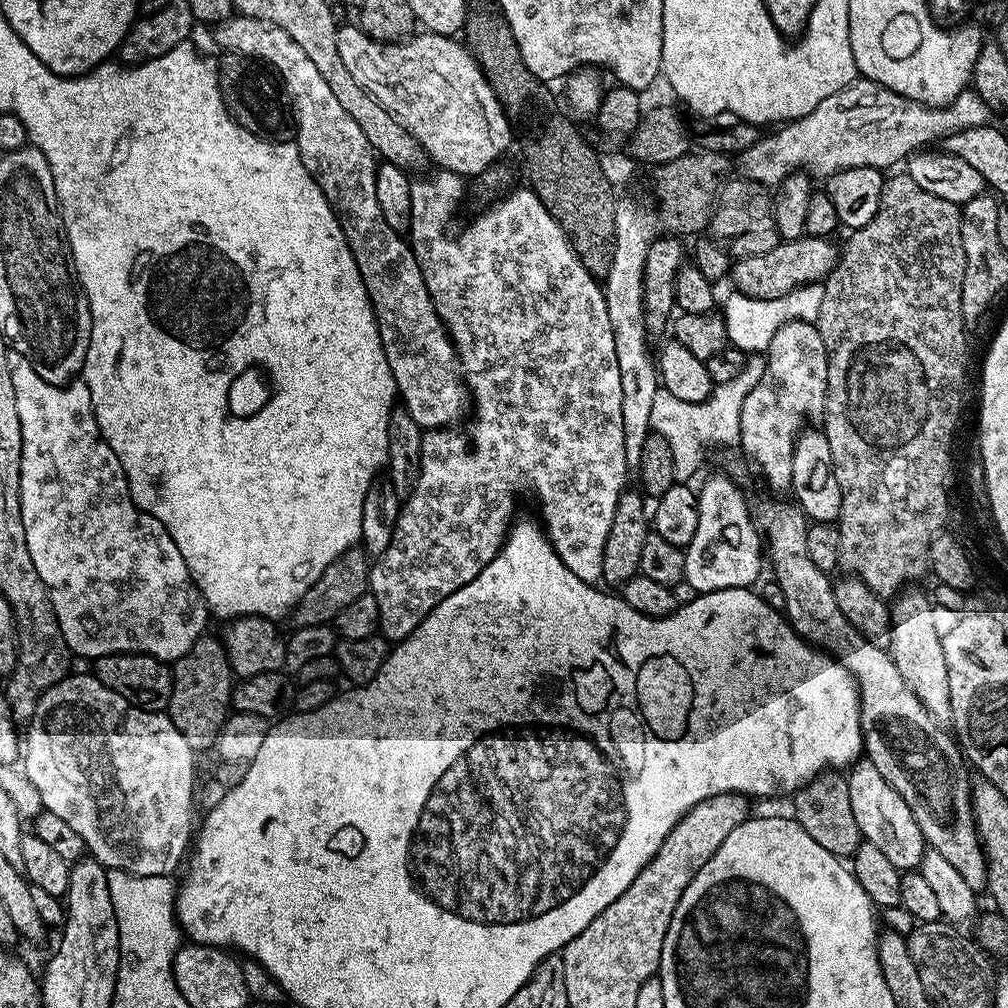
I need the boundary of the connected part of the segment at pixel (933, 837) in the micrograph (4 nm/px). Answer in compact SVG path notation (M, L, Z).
M768 500L754 512L754 519L766 541L766 556L772 559L772 572L775 582L782 588L785 598L783 615L792 629L802 640L823 650L834 660L839 660L841 666L856 679L856 688L860 692L860 729L864 731L864 752L866 759L878 766L878 774L902 794L906 806L914 814L918 826L922 830L925 841L942 858L950 861L950 866L966 878L966 886L974 890L985 887L988 879L988 862L984 859L984 848L976 834L976 819L972 816L972 793L970 791L970 776L964 773L966 760L954 739L953 733L947 727L941 726L936 719L922 706L920 699L906 686L902 674L898 674L898 666L894 666L891 651L884 652L875 640L867 640L860 631L842 614L838 602L832 593L833 581L829 573L818 570L810 559L810 549L806 546L809 519L800 509L799 504L789 502L783 504L780 500Z

